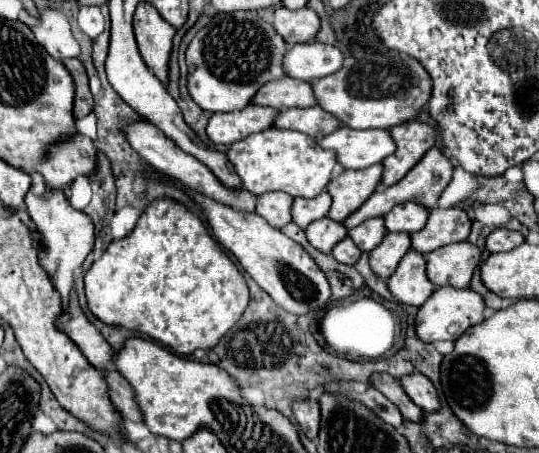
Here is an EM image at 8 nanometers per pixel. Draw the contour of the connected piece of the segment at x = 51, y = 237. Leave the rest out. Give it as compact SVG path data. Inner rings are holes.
M53 190L45 196L35 196L33 192L27 194L27 212L31 220L37 224L37 232L41 232L41 266L49 272L49 278L53 280L53 286L61 294L63 310L69 308L69 294L73 290L73 274L77 266L83 264L87 254L93 248L95 232L93 232L93 222L87 214L75 210L65 194L61 190Z

